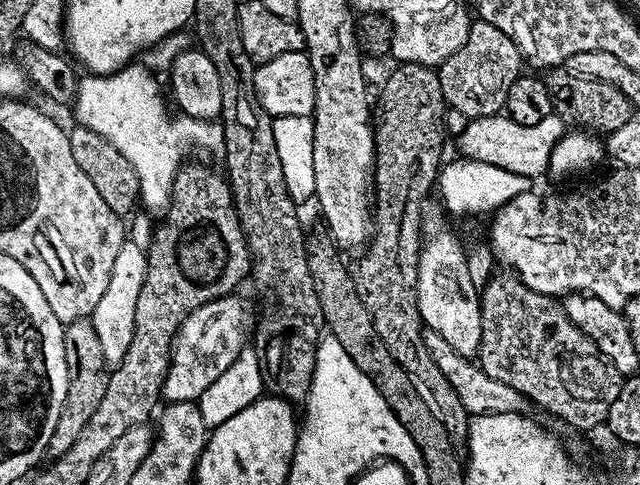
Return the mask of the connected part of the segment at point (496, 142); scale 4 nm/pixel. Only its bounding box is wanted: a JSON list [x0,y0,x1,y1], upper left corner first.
[457,113,565,180]

